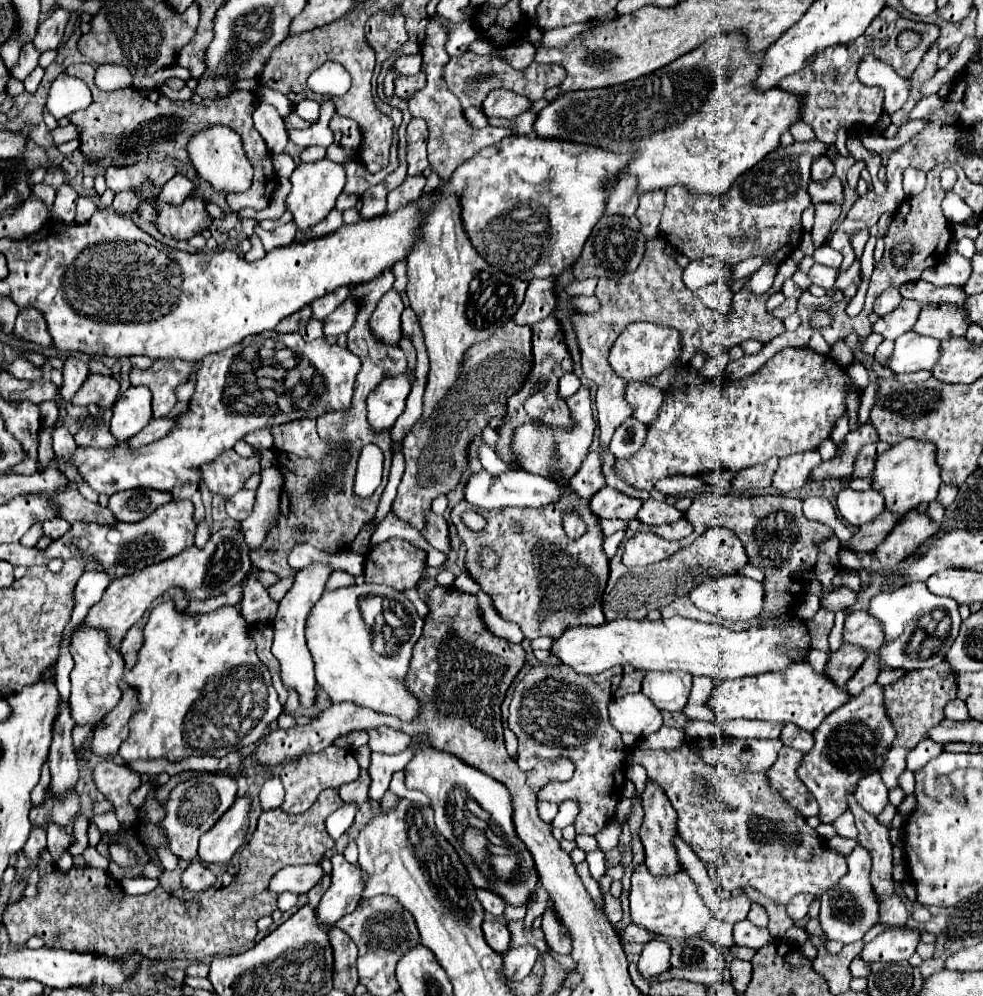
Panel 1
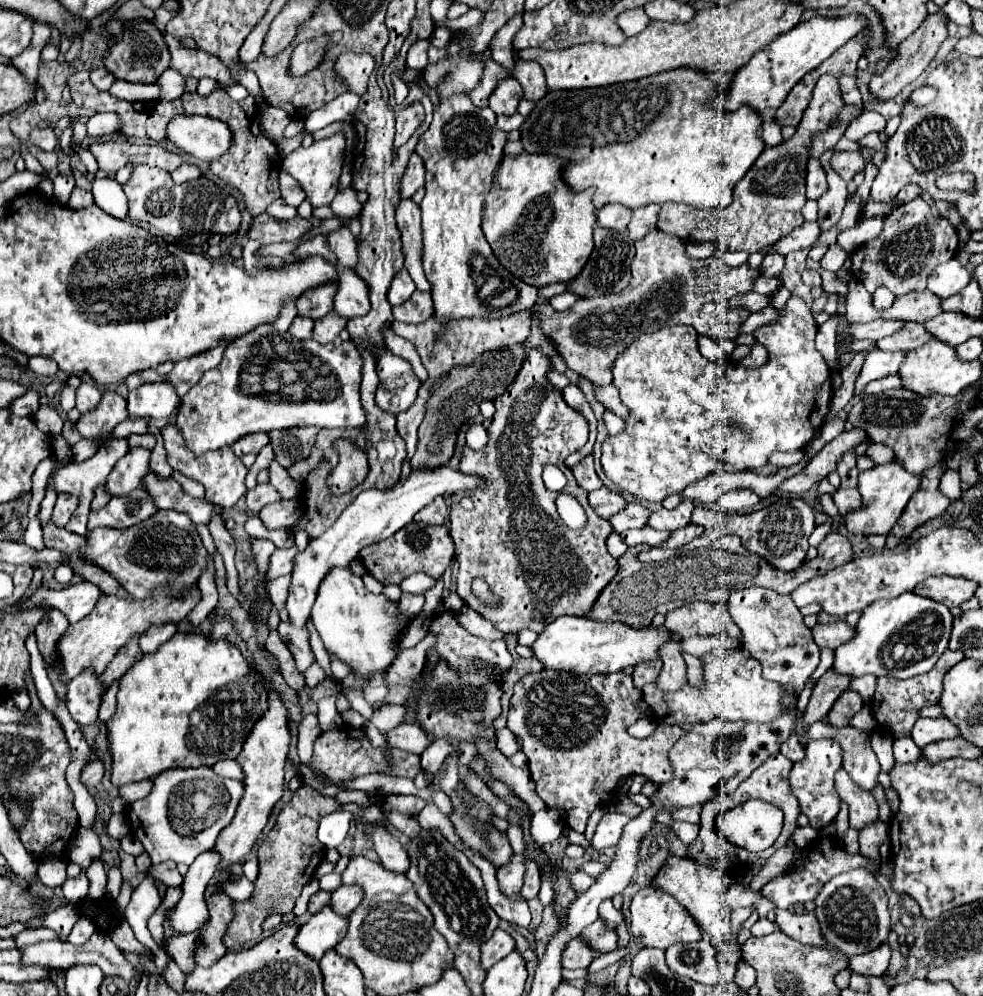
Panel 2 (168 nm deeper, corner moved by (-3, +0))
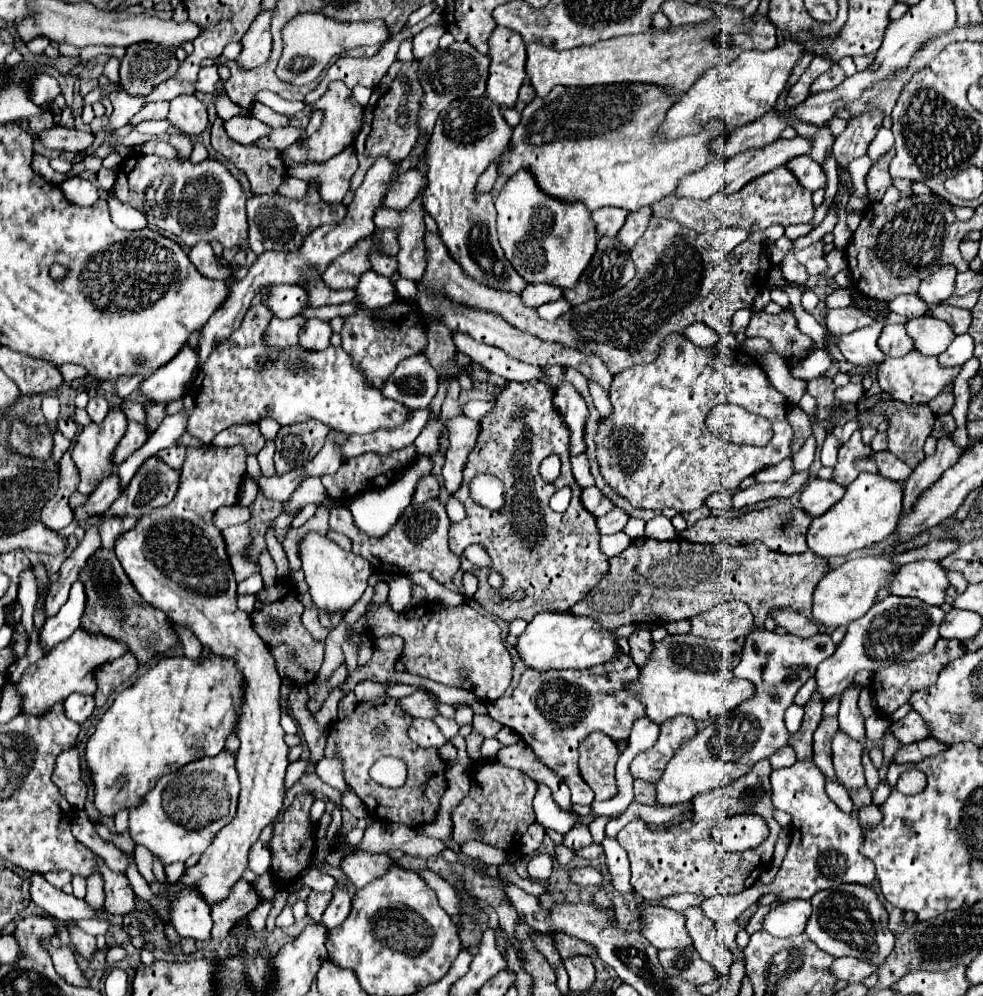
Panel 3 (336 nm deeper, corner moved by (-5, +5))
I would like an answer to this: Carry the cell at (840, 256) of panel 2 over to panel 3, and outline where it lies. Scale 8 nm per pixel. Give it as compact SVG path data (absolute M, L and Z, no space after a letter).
M817 256L817 258L809 258L807 264L805 264L807 272L813 276L813 274L821 274L823 270L827 270L827 260L823 256Z

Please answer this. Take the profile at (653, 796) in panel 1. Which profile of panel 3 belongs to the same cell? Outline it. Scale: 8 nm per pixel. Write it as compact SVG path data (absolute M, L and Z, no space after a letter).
M691 906L683 912L685 920L687 920L687 930L693 938L693 946L697 948L697 952L703 956L703 960L707 960L709 964L713 964L713 968L721 974L727 976L729 974L729 966L733 962L731 952L717 940L717 930L715 930L715 922L709 920L701 908Z

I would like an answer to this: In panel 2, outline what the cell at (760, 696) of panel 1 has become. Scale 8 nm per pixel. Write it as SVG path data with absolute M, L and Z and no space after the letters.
M743 649L733 651L711 651L701 657L703 663L703 685L693 687L691 683L683 685L683 689L675 693L661 693L655 683L645 685L645 701L653 709L653 717L657 717L663 725L685 725L687 723L705 723L715 717L721 719L747 719L747 721L759 721L767 723L777 719L785 709L781 707L783 689L763 679L761 675L761 663L753 661Z

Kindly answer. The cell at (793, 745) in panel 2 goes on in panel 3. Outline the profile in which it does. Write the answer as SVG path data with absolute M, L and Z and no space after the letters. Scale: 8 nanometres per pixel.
M785 746L781 750L777 750L773 756L771 756L771 766L773 768L783 768L783 766L791 766L793 762L797 762L797 756L793 752L793 748Z

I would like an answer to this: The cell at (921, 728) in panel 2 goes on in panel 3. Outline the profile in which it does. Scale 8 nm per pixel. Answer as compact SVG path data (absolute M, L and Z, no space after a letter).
M909 712L903 720L897 720L891 724L889 728L895 738L899 738L903 744L913 744L919 740L925 740L929 736L929 724L917 714L917 712Z

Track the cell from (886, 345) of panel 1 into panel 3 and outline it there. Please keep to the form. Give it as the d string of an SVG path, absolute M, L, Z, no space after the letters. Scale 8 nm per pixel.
M905 324L885 326L879 336L879 348L885 352L885 356L905 356L913 350L913 340L909 338Z

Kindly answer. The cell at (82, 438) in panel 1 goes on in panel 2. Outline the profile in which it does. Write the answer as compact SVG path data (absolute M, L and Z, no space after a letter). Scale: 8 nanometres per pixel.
M113 437L105 441L91 459L69 465L67 469L59 469L55 473L57 493L77 493L79 505L91 505L95 489L105 483L111 467L127 453L127 449L127 439Z

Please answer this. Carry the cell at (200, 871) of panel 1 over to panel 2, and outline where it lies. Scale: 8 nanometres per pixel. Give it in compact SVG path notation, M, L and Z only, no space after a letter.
M171 861L159 863L159 865L151 865L151 867L147 869L147 875L151 875L153 879L157 879L157 881L161 881L161 883L165 883L165 885L175 885L175 887L181 885L181 881L183 881L183 877L179 875L177 867L171 865Z

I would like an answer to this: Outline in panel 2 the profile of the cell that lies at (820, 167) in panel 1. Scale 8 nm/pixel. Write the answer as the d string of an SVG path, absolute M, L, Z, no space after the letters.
M835 151L831 165L845 181L853 179L853 175L865 167L861 151Z

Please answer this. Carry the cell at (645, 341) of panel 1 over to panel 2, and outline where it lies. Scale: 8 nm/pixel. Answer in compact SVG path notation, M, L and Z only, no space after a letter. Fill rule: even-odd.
M797 295L789 297L777 321L761 325L753 333L755 341L769 351L769 361L759 369L745 369L731 361L707 361L697 351L697 333L691 327L665 327L653 335L641 335L615 361L613 385L619 389L629 415L625 429L603 441L601 465L605 475L637 499L661 503L713 471L749 471L763 467L773 451L803 449L819 433L831 405L831 373L815 349L815 335L817 323L811 309ZM729 419L739 419L755 431L755 437L749 439L741 431L733 431L727 425Z

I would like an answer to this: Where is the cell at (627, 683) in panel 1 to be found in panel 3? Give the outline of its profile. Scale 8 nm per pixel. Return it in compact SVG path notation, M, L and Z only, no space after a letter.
M639 630L633 636L629 636L629 646L631 646L631 658L637 664L637 668L641 670L653 652L653 640L651 640L651 632L649 630Z

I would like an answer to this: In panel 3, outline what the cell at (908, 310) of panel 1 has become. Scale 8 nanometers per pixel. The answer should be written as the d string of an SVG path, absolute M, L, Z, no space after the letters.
M847 306L847 308L839 308L839 310L827 310L825 322L827 322L827 328L829 328L831 334L845 336L845 334L851 334L851 332L855 332L859 328L871 326L873 318L859 312L853 306Z

